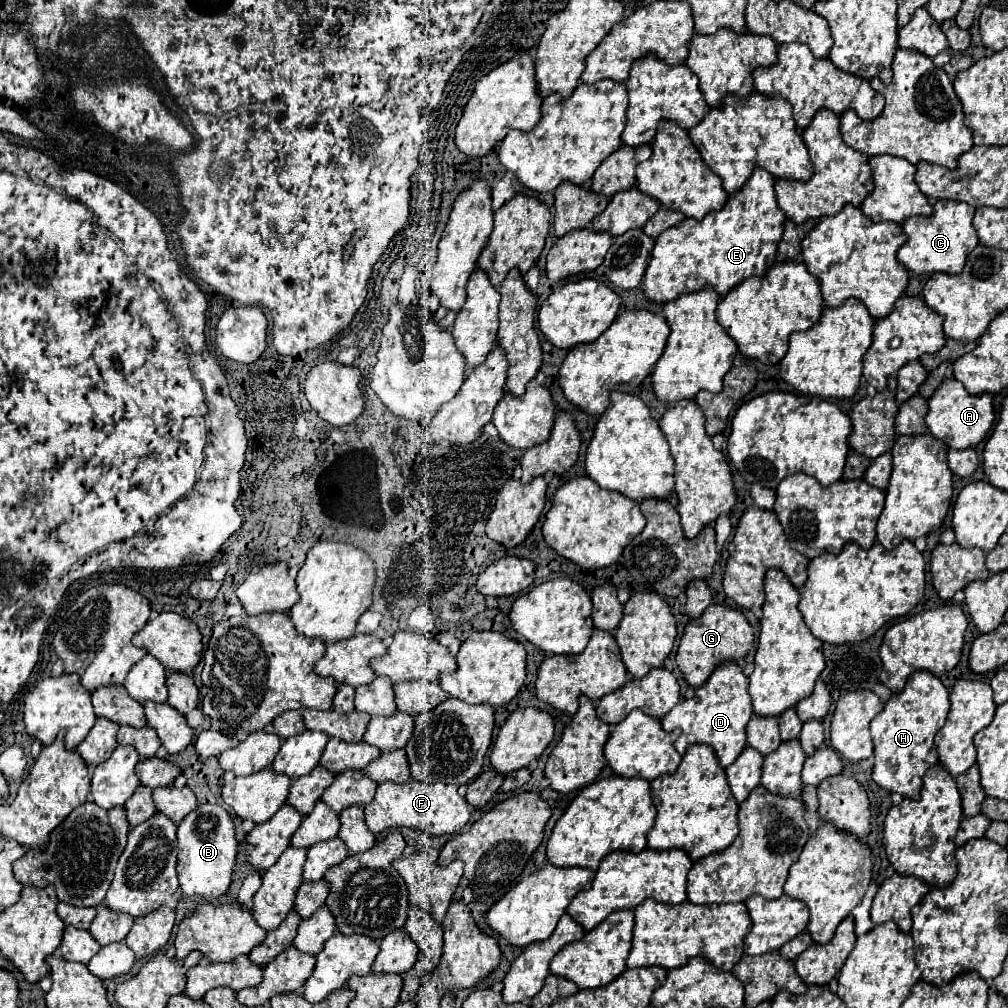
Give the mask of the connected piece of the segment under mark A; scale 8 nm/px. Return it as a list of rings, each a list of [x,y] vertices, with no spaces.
[[[944,379],[944,385],[936,389],[936,393],[928,399],[928,413],[926,413],[926,425],[928,431],[942,439],[952,449],[964,449],[964,447],[976,447],[990,431],[994,423],[994,407],[992,407],[992,395],[970,395],[964,385],[956,379]]]

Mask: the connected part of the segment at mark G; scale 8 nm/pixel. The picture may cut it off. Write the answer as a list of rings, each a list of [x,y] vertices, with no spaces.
[[[712,603],[708,611],[704,611],[698,619],[690,619],[690,623],[684,627],[684,635],[676,651],[676,663],[684,679],[692,687],[700,687],[706,683],[706,679],[712,675],[718,663],[736,661],[744,657],[752,649],[752,643],[754,643],[754,629],[746,621],[742,611],[732,609],[724,603]]]

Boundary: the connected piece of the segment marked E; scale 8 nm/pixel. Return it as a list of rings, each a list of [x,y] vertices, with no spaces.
[[[756,167],[742,189],[734,191],[720,211],[710,211],[702,221],[688,217],[656,239],[642,283],[646,297],[662,305],[708,283],[718,295],[726,295],[742,279],[762,277],[776,261],[784,221],[786,215],[780,211],[774,195],[774,177],[766,169]]]

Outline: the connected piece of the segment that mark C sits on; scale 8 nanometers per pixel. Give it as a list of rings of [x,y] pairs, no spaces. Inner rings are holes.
[[[936,201],[934,213],[928,217],[908,217],[902,223],[902,231],[906,233],[904,245],[898,249],[896,257],[898,261],[914,271],[914,273],[960,273],[968,253],[978,245],[976,231],[972,227],[972,217],[974,217],[974,207],[962,201]]]

